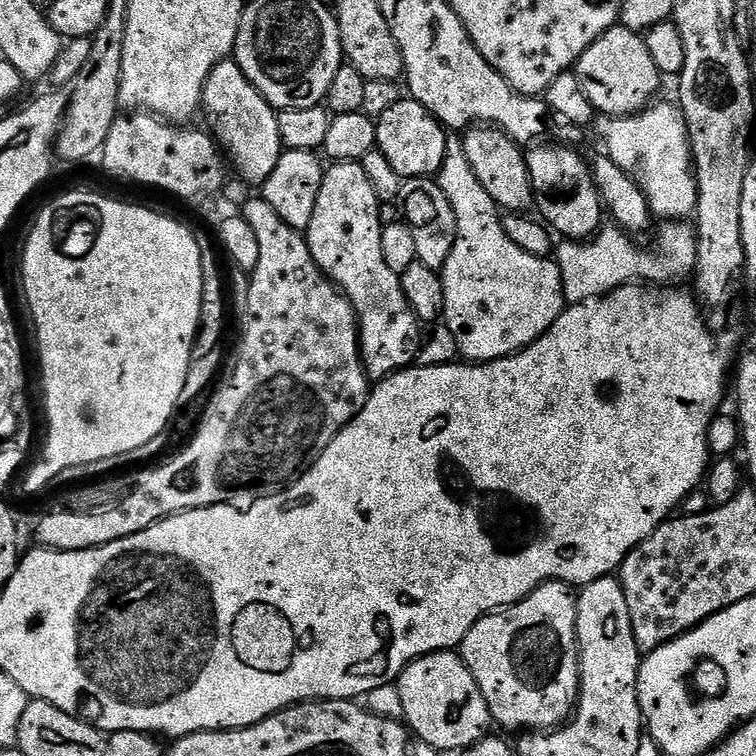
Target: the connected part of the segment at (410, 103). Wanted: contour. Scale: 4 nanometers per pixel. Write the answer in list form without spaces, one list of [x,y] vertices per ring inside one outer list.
[[[401,98],[386,114],[375,117],[376,121],[376,148],[386,154],[390,166],[404,180],[423,180],[432,178],[439,173],[442,162],[448,153],[448,137],[444,125],[439,124],[422,106],[414,99]]]

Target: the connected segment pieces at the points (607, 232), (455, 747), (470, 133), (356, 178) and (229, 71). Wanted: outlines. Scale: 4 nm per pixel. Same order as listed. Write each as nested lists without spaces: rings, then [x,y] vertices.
[[[661,102],[653,103],[651,106],[644,109],[639,116],[621,116],[619,118],[612,118],[607,121],[608,125],[604,128],[604,144],[606,147],[607,155],[611,156],[613,162],[622,169],[628,176],[631,176],[632,181],[644,191],[644,197],[648,199],[649,206],[652,207],[653,217],[660,218],[665,216],[666,219],[672,220],[669,224],[664,224],[660,228],[660,233],[656,236],[656,252],[651,252],[648,248],[639,248],[635,244],[633,237],[629,233],[625,232],[623,228],[617,228],[615,226],[601,227],[600,231],[590,240],[564,240],[557,243],[554,248],[554,259],[558,270],[562,274],[562,286],[564,287],[564,299],[568,304],[577,304],[578,302],[586,302],[588,298],[598,298],[599,296],[605,296],[608,292],[613,292],[616,288],[621,288],[627,284],[639,284],[641,282],[649,286],[668,286],[673,282],[680,282],[684,276],[684,272],[691,273],[696,267],[696,230],[691,223],[683,224],[680,219],[683,216],[691,217],[696,211],[696,174],[694,171],[694,157],[692,155],[692,142],[688,138],[688,123],[684,120],[684,114],[680,111],[679,107],[675,103],[672,104],[660,104]]]
[[[455,651],[431,652],[429,656],[418,658],[402,670],[400,679],[394,685],[396,696],[400,699],[400,708],[404,711],[402,720],[410,729],[411,735],[416,736],[424,744],[437,748],[440,752],[463,753],[464,749],[478,743],[481,738],[489,735],[494,721],[486,706],[486,698],[482,698],[482,690],[478,690],[478,682],[474,682],[474,674],[466,666],[466,662]]]
[[[476,126],[463,133],[466,158],[470,158],[470,166],[474,166],[474,174],[478,174],[478,182],[486,186],[490,198],[499,204],[508,214],[524,214],[534,204],[532,183],[528,173],[526,152],[515,140],[505,132],[491,126]]]
[[[336,162],[324,173],[322,190],[318,190],[318,202],[314,205],[314,218],[310,218],[310,226],[306,230],[310,254],[314,254],[314,262],[320,267],[320,272],[343,292],[356,311],[356,323],[360,325],[360,361],[364,363],[369,377],[376,382],[413,367],[422,339],[422,325],[414,310],[410,310],[406,294],[402,294],[400,273],[390,270],[390,266],[386,266],[386,258],[382,258],[385,221],[380,220],[380,211],[382,205],[374,194],[374,186],[370,186],[370,178],[366,178],[363,163]]]
[[[229,58],[212,71],[204,88],[203,115],[208,115],[207,127],[218,141],[219,147],[232,155],[241,177],[253,186],[262,186],[278,166],[281,153],[285,151],[280,137],[280,117],[277,109],[246,78],[235,59]]]

